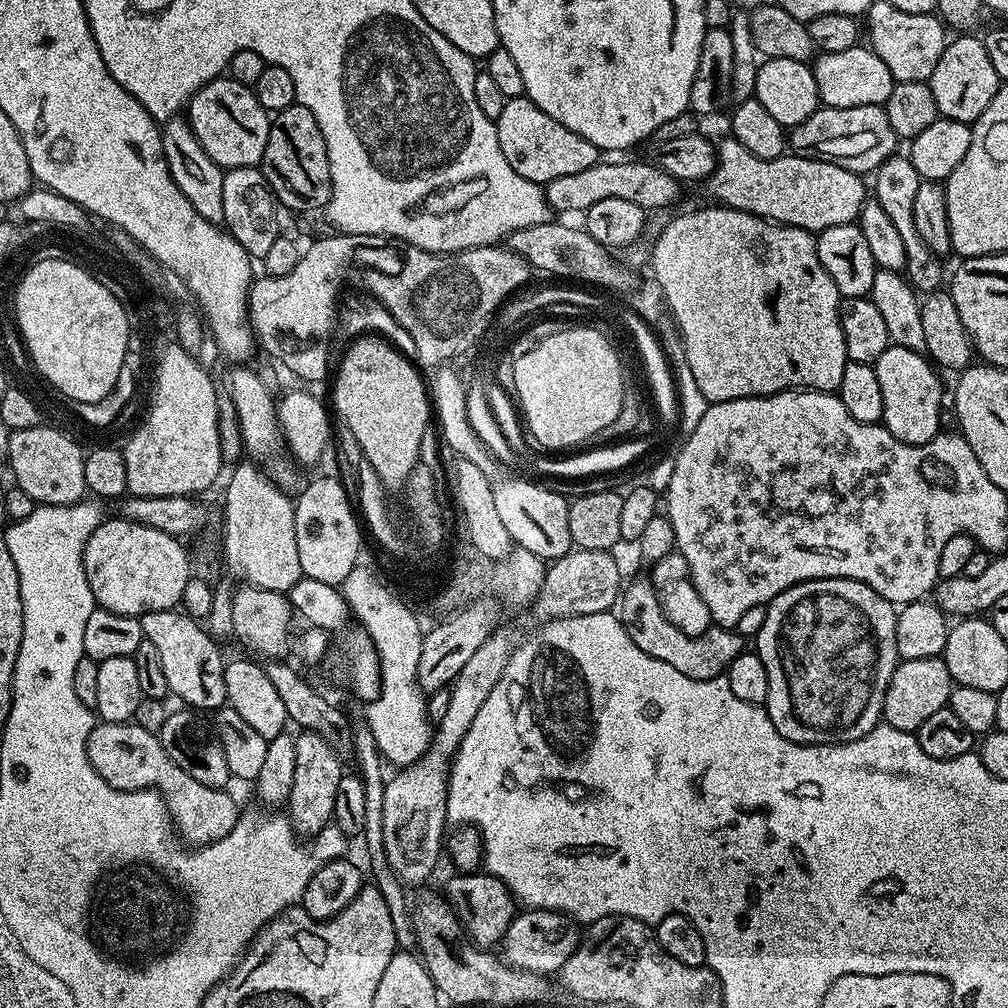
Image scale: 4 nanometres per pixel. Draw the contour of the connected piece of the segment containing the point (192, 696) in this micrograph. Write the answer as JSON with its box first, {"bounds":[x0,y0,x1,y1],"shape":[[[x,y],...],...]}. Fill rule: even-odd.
{"bounds":[139,608,228,710],"shape":[[[176,608],[145,612],[139,621],[145,640],[154,642],[158,650],[169,693],[173,697],[177,696],[181,705],[192,710],[219,710],[225,707],[228,699],[224,673],[226,656],[220,653],[221,645],[208,633],[207,627],[187,612]]]}

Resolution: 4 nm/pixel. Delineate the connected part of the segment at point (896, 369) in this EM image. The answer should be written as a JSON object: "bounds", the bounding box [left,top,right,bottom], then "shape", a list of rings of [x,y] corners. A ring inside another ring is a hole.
{"bounds":[874,344,944,444],"shape":[[[892,344],[877,358],[874,367],[878,374],[878,386],[882,389],[884,428],[903,444],[925,444],[933,440],[942,428],[940,403],[944,400],[944,388],[940,385],[941,373],[931,359],[923,352]]]}

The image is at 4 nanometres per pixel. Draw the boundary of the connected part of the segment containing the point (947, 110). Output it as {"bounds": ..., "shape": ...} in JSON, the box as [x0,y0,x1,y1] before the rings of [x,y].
{"bounds":[926,34,1002,125],"shape":[[[960,34],[955,38],[957,40],[949,39],[945,43],[942,58],[938,58],[938,66],[934,66],[934,74],[926,83],[932,89],[934,102],[943,119],[971,125],[982,114],[982,110],[990,106],[1002,81],[998,78],[979,35]]]}

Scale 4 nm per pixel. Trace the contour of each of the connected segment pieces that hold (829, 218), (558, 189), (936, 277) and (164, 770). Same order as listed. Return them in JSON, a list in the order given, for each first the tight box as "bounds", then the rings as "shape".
[{"bounds":[712,138,866,234],"shape":[[[731,138],[719,141],[716,168],[712,171],[713,201],[725,208],[737,208],[763,220],[789,224],[819,234],[830,226],[851,224],[866,203],[864,184],[857,173],[831,160],[813,160],[806,156],[785,154],[773,160],[754,158],[742,142]]]},{"bounds":[543,160,682,214],"shape":[[[620,160],[617,164],[604,164],[598,162],[590,166],[590,170],[581,170],[578,174],[569,174],[563,178],[554,178],[554,182],[543,185],[544,197],[548,199],[548,207],[553,213],[556,212],[580,212],[586,214],[590,206],[595,206],[597,202],[603,202],[605,198],[623,198],[625,202],[634,202],[634,206],[642,206],[646,210],[652,208],[668,208],[676,200],[682,188],[681,181],[676,180],[666,170],[657,168],[655,163],[647,162],[643,164],[640,160]]]},{"bounds":[874,154,944,294],"shape":[[[893,154],[876,169],[874,179],[876,179],[874,199],[878,202],[878,206],[882,206],[882,210],[886,210],[890,222],[898,229],[898,234],[902,234],[902,246],[906,246],[908,283],[920,294],[937,291],[941,287],[940,279],[944,276],[944,268],[940,265],[943,263],[930,250],[930,246],[926,246],[926,242],[918,238],[918,230],[914,226],[914,194],[918,194],[918,186],[921,182],[918,170],[914,170],[907,155]]]},{"bounds":[88,722,242,845],"shape":[[[134,722],[97,723],[88,735],[88,761],[107,784],[118,790],[133,792],[151,788],[159,792],[177,833],[189,845],[213,844],[226,838],[242,818],[242,811],[231,791],[194,782],[194,778],[190,778],[190,774],[186,774],[186,770],[162,750],[159,735]]]}]

